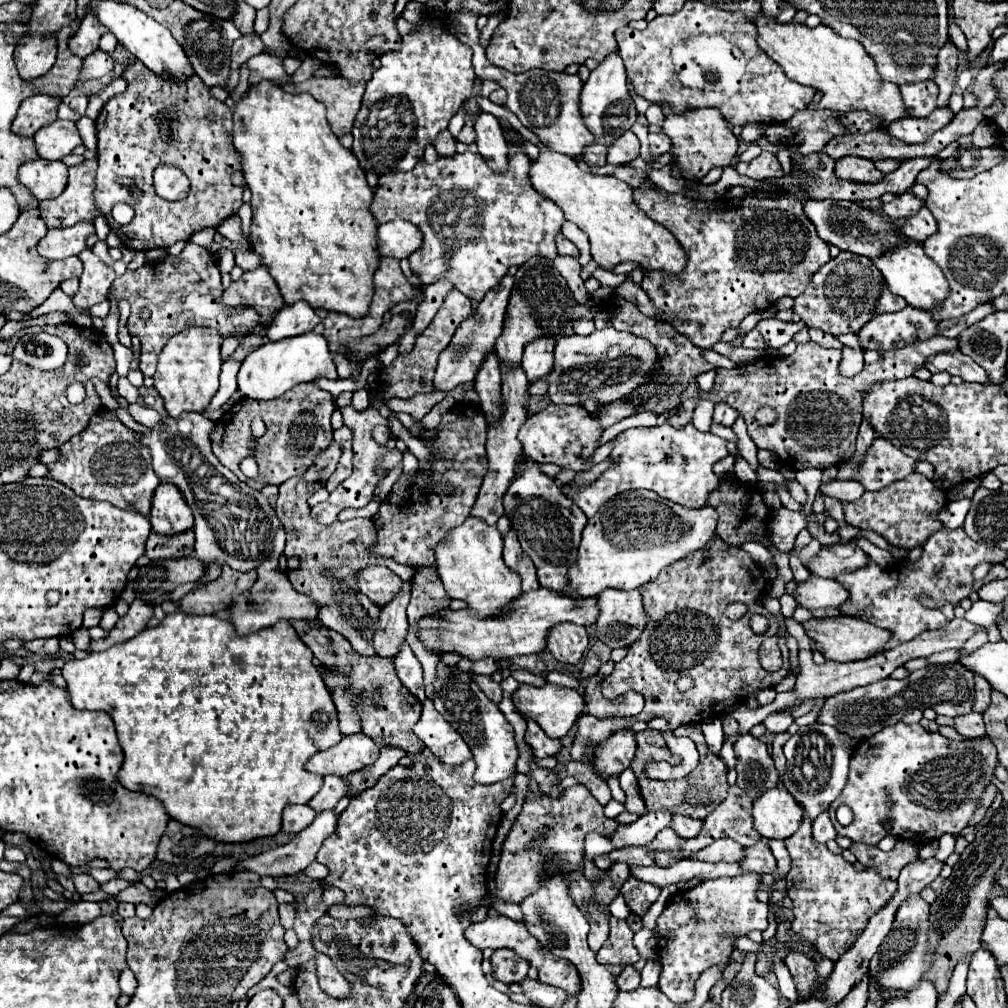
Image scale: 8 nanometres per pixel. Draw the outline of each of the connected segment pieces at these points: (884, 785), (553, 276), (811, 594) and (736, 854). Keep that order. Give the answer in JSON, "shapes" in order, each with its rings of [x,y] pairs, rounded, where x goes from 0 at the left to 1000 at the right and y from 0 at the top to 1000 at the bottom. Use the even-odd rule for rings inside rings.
{"shapes":[[[[890,716],[886,720],[878,720],[874,726],[870,726],[862,734],[856,734],[846,744],[840,782],[824,798],[822,812],[830,827],[856,837],[870,837],[876,831],[876,825],[890,829],[892,833],[902,833],[906,837],[918,837],[926,831],[934,831],[936,827],[949,829],[961,817],[963,808],[969,804],[969,796],[977,780],[985,772],[987,760],[989,760],[989,744],[983,740],[981,732],[947,736],[947,734],[936,732],[932,726],[918,724],[914,718]],[[834,798],[840,798],[848,806],[848,813],[840,821],[836,821],[828,812],[828,804]],[[880,812],[886,813],[884,823],[878,823],[874,817]]],[[[529,254],[521,262],[515,264],[511,272],[511,284],[507,290],[507,298],[503,304],[499,331],[493,337],[493,353],[505,363],[513,363],[517,359],[517,351],[523,339],[539,333],[549,333],[551,337],[557,333],[568,331],[568,317],[574,313],[588,315],[592,310],[590,304],[576,304],[570,300],[566,288],[563,286],[561,276],[549,264],[549,258],[539,254]]],[[[803,571],[799,577],[791,579],[789,583],[791,589],[791,597],[797,603],[830,603],[840,595],[838,583],[834,583],[834,579],[830,579],[824,573],[811,573],[811,571]]],[[[715,831],[697,841],[688,849],[688,853],[697,853],[697,855],[735,855],[739,851],[739,841],[731,837],[729,833]]]]}

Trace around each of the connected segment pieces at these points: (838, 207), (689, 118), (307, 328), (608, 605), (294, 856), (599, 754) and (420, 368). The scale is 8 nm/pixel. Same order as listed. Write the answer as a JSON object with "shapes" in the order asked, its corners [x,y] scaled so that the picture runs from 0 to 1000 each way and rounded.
{"shapes":[[[[799,198],[797,200],[797,208],[803,214],[803,218],[809,222],[811,232],[814,238],[818,238],[820,242],[830,244],[832,248],[838,250],[846,250],[846,252],[854,252],[860,256],[870,256],[878,244],[876,244],[876,236],[882,230],[890,230],[894,232],[888,224],[884,224],[878,214],[874,214],[872,210],[860,208],[850,204],[848,200],[832,200],[832,198]]],[[[660,107],[660,121],[658,121],[658,133],[662,133],[668,141],[666,145],[666,153],[670,155],[670,165],[676,169],[676,175],[680,179],[695,179],[705,167],[709,165],[723,165],[727,163],[727,157],[731,155],[731,147],[733,141],[731,137],[725,133],[725,129],[721,127],[719,119],[715,119],[715,113],[711,111],[711,107],[693,107],[688,111],[680,111],[680,115],[668,115],[668,111],[664,111],[664,107]]],[[[295,300],[291,304],[283,304],[273,319],[265,325],[265,335],[269,339],[299,333],[305,329],[311,329],[311,325],[318,319],[318,315],[313,312],[313,308],[305,300]]],[[[600,585],[592,593],[594,593],[594,603],[596,603],[596,609],[590,619],[594,625],[592,633],[598,639],[602,639],[606,645],[626,641],[640,623],[640,605],[636,599],[634,585]]],[[[328,804],[320,806],[320,808],[314,808],[314,812],[311,813],[311,817],[305,819],[303,823],[299,823],[289,835],[285,835],[283,839],[265,843],[265,845],[261,845],[257,849],[251,849],[251,851],[245,851],[245,853],[237,855],[235,863],[251,863],[257,869],[271,869],[271,871],[297,867],[297,865],[301,865],[313,853],[313,849],[314,849],[318,837],[322,835],[322,831],[326,831],[332,825],[332,819],[334,819],[334,812],[332,812],[332,808]]],[[[626,724],[610,726],[600,736],[596,736],[590,744],[592,758],[588,758],[594,770],[598,774],[604,774],[606,770],[614,770],[618,764],[622,764],[630,750],[630,740],[632,738]]],[[[447,288],[447,292],[443,292],[439,304],[436,306],[434,313],[430,315],[430,319],[426,321],[426,325],[414,335],[412,345],[406,351],[398,351],[396,355],[392,355],[392,359],[386,365],[378,365],[376,367],[376,385],[380,389],[380,397],[386,395],[410,395],[416,389],[430,389],[430,371],[434,365],[434,355],[438,351],[438,347],[447,339],[453,323],[457,321],[457,317],[461,317],[461,313],[465,313],[467,310],[467,298],[457,292],[455,288]]]]}

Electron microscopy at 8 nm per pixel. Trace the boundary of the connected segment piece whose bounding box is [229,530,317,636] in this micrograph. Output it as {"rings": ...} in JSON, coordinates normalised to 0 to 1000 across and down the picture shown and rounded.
{"rings":[[[275,528],[273,538],[271,538],[271,550],[261,556],[261,560],[255,563],[255,575],[253,579],[241,587],[239,591],[235,591],[233,595],[229,595],[227,603],[229,603],[229,619],[233,621],[235,631],[243,631],[247,627],[255,627],[259,623],[267,623],[271,619],[275,619],[277,615],[305,615],[305,613],[314,613],[314,601],[311,599],[311,595],[307,595],[307,591],[295,587],[287,575],[285,569],[275,567],[277,563],[277,552],[281,548],[283,542],[283,528]]]}

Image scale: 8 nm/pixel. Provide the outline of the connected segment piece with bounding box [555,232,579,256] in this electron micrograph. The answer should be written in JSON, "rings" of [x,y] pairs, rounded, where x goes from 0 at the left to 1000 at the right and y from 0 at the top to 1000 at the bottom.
{"rings":[[[553,230],[553,232],[555,232],[555,234],[551,236],[553,250],[555,250],[555,252],[559,252],[559,254],[561,254],[561,252],[563,252],[563,254],[564,254],[564,252],[566,252],[566,254],[574,254],[572,244],[570,244],[570,242],[566,242],[566,240],[564,240],[564,238],[563,238],[563,236],[557,232],[557,230]]]}

